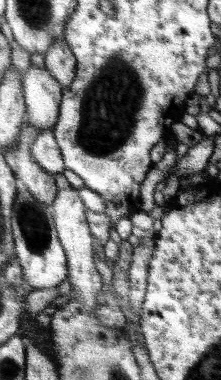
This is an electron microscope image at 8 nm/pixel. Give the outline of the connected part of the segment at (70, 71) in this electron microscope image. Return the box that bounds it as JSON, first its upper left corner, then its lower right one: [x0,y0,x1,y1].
[45,39,76,89]

